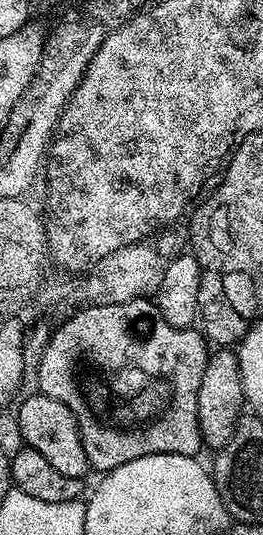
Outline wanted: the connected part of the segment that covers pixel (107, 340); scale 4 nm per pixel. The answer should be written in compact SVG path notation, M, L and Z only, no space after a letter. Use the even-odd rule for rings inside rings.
M147 297L131 298L122 303L106 303L104 305L88 304L77 309L77 314L72 314L64 323L57 325L51 333L44 350L39 351L40 358L40 386L39 393L50 396L54 400L62 400L66 408L70 408L76 422L80 425L82 444L86 448L88 465L93 471L107 472L126 464L130 460L138 460L147 454L177 454L187 458L196 458L202 450L204 441L198 428L198 384L202 380L202 372L208 363L210 353L209 343L203 333L196 328L181 328L171 326L161 316L155 301Z

